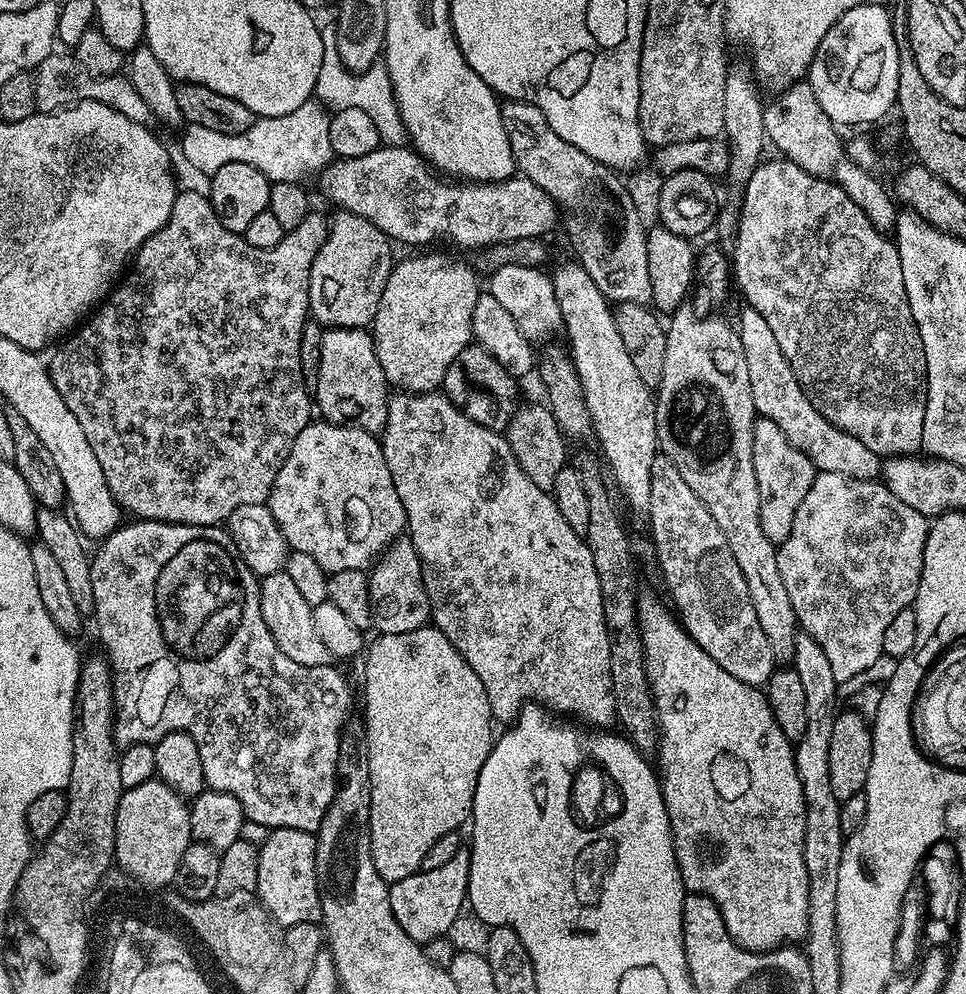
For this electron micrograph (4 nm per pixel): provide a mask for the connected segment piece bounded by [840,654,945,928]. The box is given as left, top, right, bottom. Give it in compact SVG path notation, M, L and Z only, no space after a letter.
M899 657L894 678L883 685L884 693L876 704L876 721L870 724L872 761L862 793L866 798L866 822L844 841L840 928L900 928L900 896L908 876L912 876L912 864L932 840L938 839L944 820L945 789L936 785L931 762L916 749L912 706L926 675L926 664L918 657Z

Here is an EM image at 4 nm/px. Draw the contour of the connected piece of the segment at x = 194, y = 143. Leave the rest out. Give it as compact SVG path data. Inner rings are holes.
M313 98L302 102L302 106L290 114L257 119L256 124L242 134L218 134L218 130L206 130L206 126L188 124L180 140L180 148L189 166L205 174L217 172L230 162L246 162L263 172L269 181L299 181L304 178L300 176L319 173L334 159L330 146L329 119L324 104Z

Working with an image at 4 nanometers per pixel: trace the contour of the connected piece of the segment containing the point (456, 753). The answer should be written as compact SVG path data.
M425 626L418 630L410 630L406 634L380 634L375 638L377 640L373 644L371 641L367 645L366 654L368 652L368 657L364 660L364 732L362 731L362 736L368 749L370 786L372 787L370 818L368 819L370 850L378 874L382 874L382 878L391 886L398 883L402 878L410 878L416 872L421 871L423 859L426 858L426 854L430 852L431 847L447 832L457 831L463 820L465 823L469 819L478 774L482 770L486 758L492 753L494 721L490 710L490 702L486 698L486 686L482 686L478 674L474 674L474 670L470 670L466 658L462 658L462 654L458 654L458 650L450 642L450 638L446 638L446 634L442 634L436 627Z

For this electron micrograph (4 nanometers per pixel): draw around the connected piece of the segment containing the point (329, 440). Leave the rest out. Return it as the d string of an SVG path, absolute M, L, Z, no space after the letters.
M309 422L302 434L294 438L294 446L290 446L290 454L274 478L266 503L292 552L310 554L310 558L314 558L314 562L329 574L355 568L367 569L374 558L405 531L404 507L398 498L398 490L394 490L394 478L390 478L381 441L373 433L351 422L319 423Z

